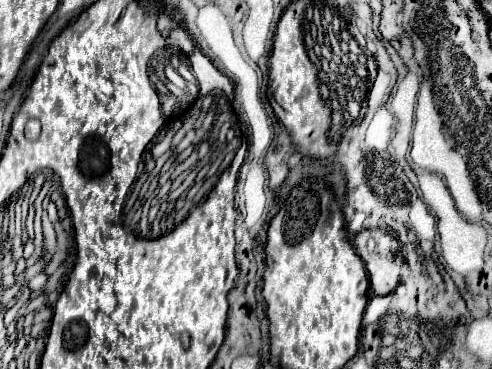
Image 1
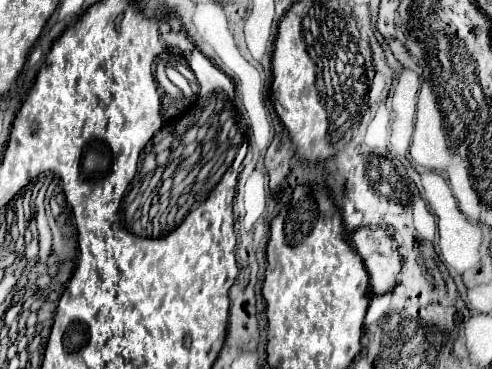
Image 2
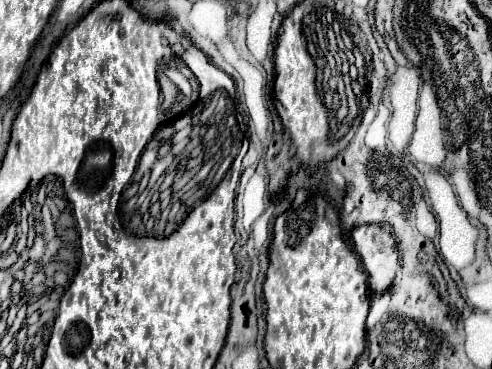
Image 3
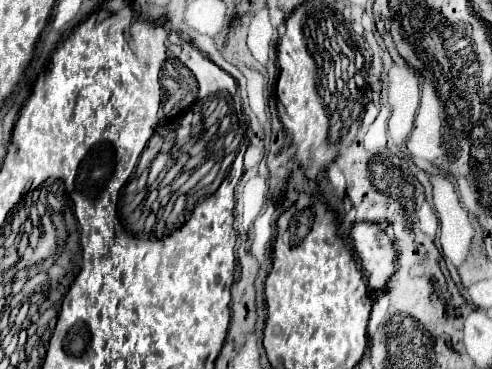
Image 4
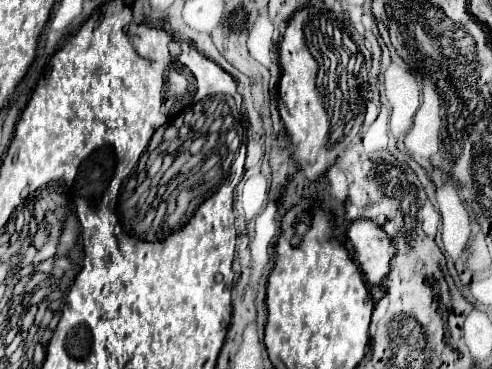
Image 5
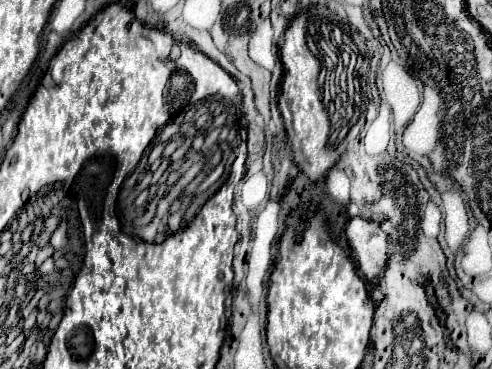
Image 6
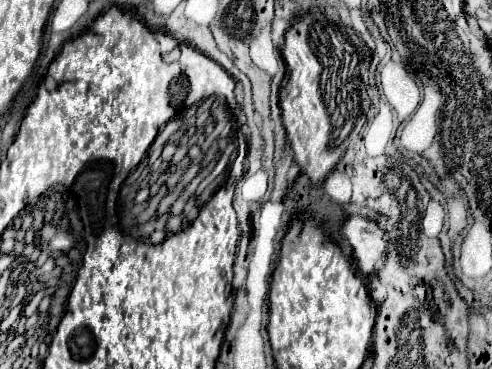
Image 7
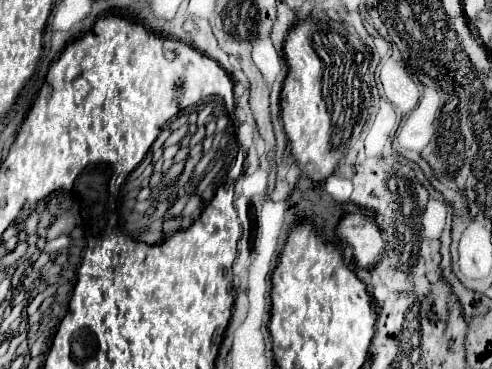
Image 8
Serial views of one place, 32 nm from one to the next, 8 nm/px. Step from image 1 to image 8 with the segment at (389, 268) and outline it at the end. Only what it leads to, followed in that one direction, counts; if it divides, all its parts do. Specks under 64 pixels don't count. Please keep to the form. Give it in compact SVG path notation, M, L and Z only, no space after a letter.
M346 214L338 224L338 234L354 248L358 268L372 270L382 262L386 242L372 218L364 214Z

